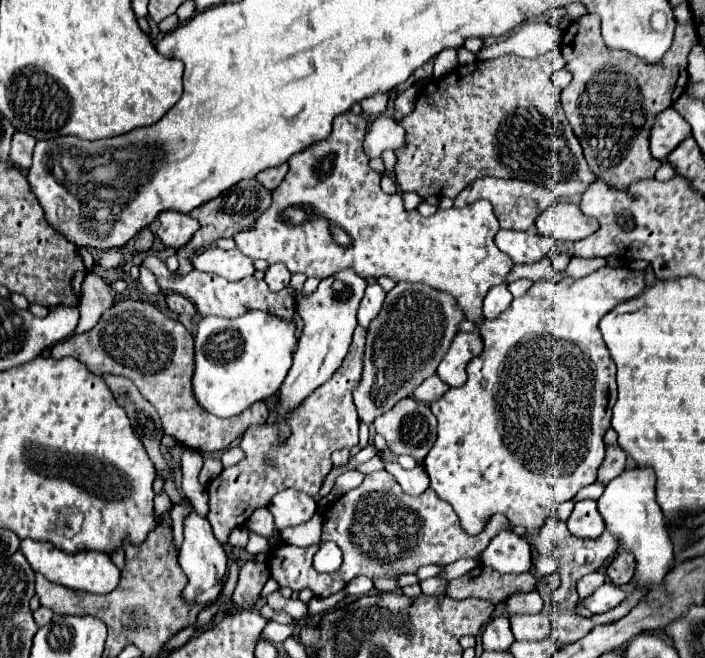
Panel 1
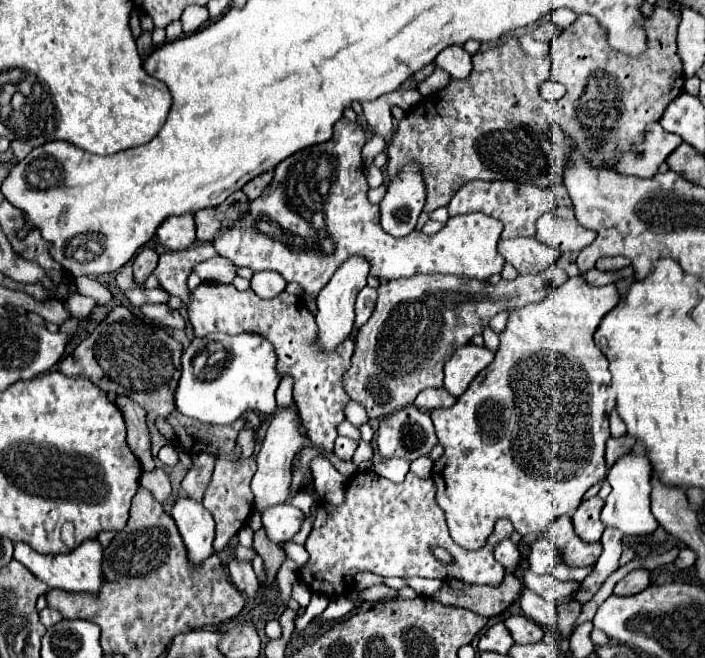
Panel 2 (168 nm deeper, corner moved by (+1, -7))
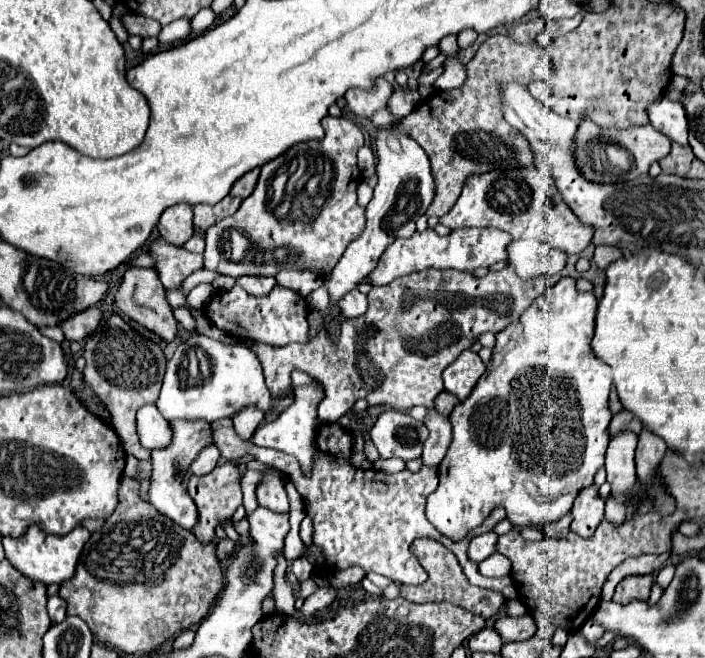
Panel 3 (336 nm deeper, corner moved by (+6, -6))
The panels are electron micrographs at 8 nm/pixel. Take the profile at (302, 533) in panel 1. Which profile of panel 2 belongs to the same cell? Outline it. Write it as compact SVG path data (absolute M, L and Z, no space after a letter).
M295 541L285 543L285 553L289 559L293 559L297 565L303 565L307 561L307 549Z

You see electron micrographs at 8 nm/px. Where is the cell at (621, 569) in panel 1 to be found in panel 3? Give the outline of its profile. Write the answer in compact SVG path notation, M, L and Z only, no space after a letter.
M628 576L616 586L612 600L618 604L628 604L632 600L648 600L652 584L654 576Z

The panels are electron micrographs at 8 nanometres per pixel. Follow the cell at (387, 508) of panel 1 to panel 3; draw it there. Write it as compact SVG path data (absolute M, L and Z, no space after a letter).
M222 418L214 422L212 430L214 430L214 442L220 450L222 460L238 464L244 458L254 458L258 462L264 462L268 466L282 470L282 474L286 474L294 482L296 490L304 498L306 514L312 518L312 524L314 524L312 542L320 546L326 554L324 570L344 570L350 566L360 566L366 572L382 574L398 584L424 584L426 570L410 552L410 544L416 538L426 536L426 538L444 542L444 546L456 554L470 584L478 588L486 588L486 590L496 590L508 600L518 598L518 588L510 576L486 578L478 572L478 564L468 560L466 556L466 546L470 538L474 538L476 534L490 532L496 526L496 522L506 518L506 512L502 510L502 506L494 508L494 512L488 514L488 518L484 518L482 526L474 528L472 534L468 534L466 538L458 542L446 538L428 522L424 508L426 508L426 498L438 486L438 466L422 466L418 472L402 470L396 474L384 474L380 470L360 470L350 464L342 466L334 458L322 454L322 456L314 456L312 474L306 476L302 474L302 468L294 456L284 454L274 448L260 448L248 440L242 440L232 426L232 418Z

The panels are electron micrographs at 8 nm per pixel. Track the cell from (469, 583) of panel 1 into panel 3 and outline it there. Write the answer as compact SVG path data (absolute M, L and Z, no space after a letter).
M420 538L412 544L412 552L416 554L416 558L420 560L422 568L428 572L428 580L420 586L400 586L400 596L410 600L410 602L450 602L456 604L464 610L470 610L482 618L490 618L498 612L498 608L504 604L504 596L492 590L484 590L478 586L472 586L466 576L462 574L462 568L458 562L450 560L456 558L448 548L444 548L440 542L436 540L428 540L428 538Z

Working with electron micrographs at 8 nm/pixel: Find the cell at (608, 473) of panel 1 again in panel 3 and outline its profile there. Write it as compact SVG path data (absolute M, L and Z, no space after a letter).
M622 410L618 416L612 416L612 422L610 422L610 434L618 434L620 430L632 430L632 432L640 432L642 430L642 424L640 424L640 418L636 418L632 412L628 410Z

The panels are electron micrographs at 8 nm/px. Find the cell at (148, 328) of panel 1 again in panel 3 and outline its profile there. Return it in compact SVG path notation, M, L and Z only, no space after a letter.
M112 314L84 344L84 380L98 394L112 414L112 428L118 434L124 452L136 460L148 460L150 450L142 448L136 432L136 410L148 402L156 402L166 370L162 348L132 330L118 314Z

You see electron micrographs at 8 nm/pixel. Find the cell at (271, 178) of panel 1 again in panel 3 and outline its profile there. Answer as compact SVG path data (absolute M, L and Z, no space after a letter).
M254 168L254 170L250 170L250 172L246 172L234 186L232 186L232 190L230 190L230 194L236 194L236 196L240 196L240 198L246 198L252 190L254 190L254 186L256 186L256 180L258 180L258 174L260 174L260 170L258 168Z

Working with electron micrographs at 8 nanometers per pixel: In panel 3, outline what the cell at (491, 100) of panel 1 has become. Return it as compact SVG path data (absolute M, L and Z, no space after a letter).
M490 36L476 52L476 56L468 62L466 66L468 78L460 88L454 90L436 90L428 100L424 100L412 114L408 114L398 130L402 134L410 134L428 154L430 164L432 164L432 174L436 180L436 198L432 206L428 208L428 216L444 216L454 202L458 200L458 194L464 186L464 180L472 174L482 174L490 170L500 170L500 168L524 168L524 166L534 166L534 156L530 150L530 144L518 130L510 128L510 124L502 116L502 102L500 102L500 86L504 80L520 80L520 84L530 84L532 80L550 80L554 74L554 66L550 64L550 56L546 48L540 48L538 42L528 42L528 44L518 44L510 36Z

